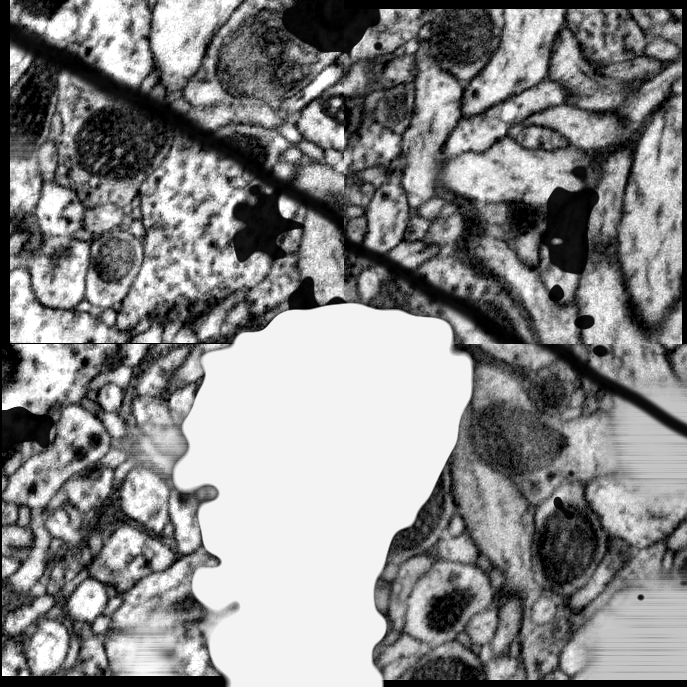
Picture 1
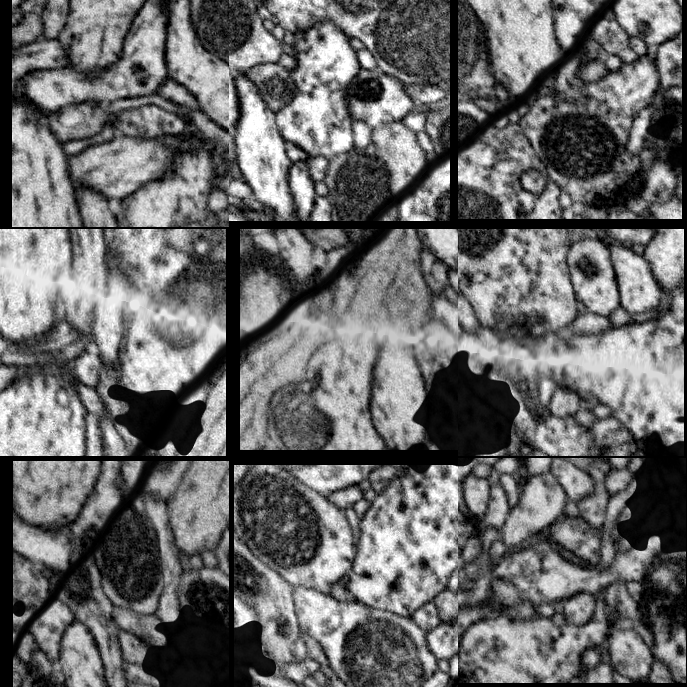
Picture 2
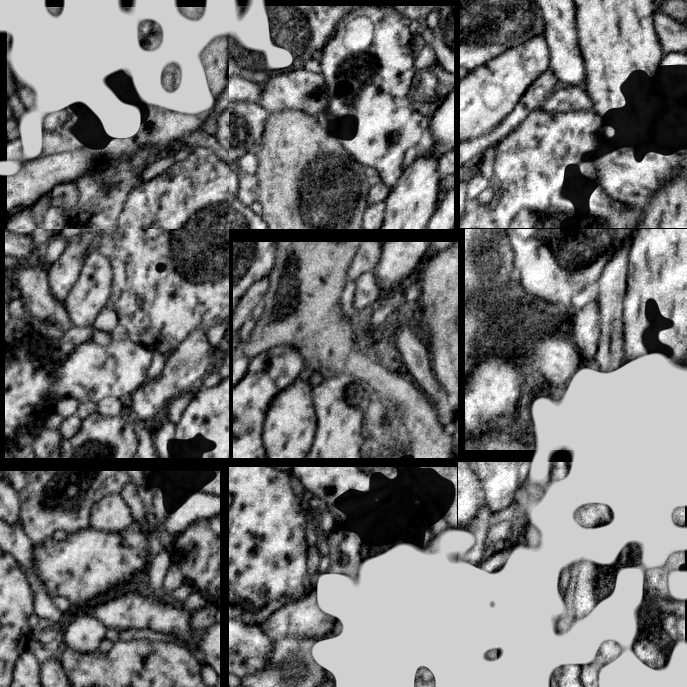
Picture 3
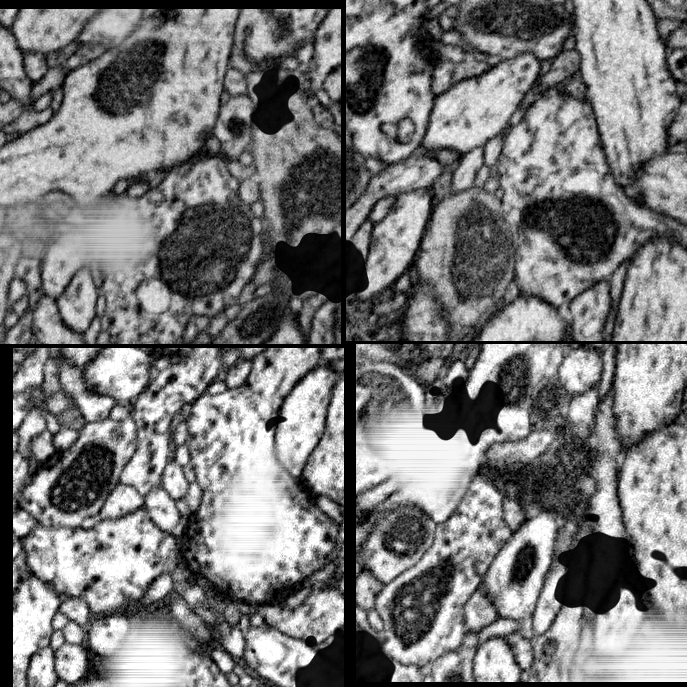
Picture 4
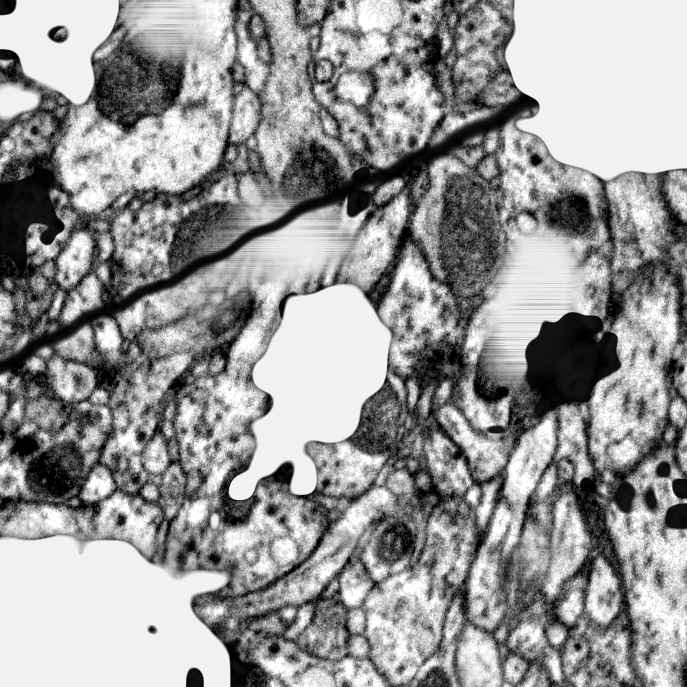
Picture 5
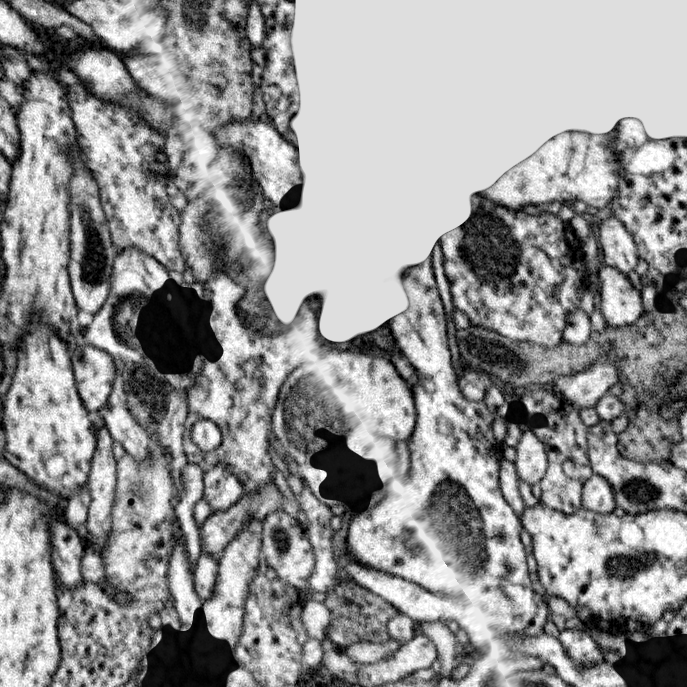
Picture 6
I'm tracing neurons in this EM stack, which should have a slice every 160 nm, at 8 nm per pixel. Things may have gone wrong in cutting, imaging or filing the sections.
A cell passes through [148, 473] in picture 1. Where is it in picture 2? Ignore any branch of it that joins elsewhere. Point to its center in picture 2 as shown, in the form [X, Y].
[542, 499]

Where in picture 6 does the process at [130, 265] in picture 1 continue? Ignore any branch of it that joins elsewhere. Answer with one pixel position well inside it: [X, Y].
[621, 304]

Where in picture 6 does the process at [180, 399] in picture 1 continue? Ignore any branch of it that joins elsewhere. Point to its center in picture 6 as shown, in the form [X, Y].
[450, 543]

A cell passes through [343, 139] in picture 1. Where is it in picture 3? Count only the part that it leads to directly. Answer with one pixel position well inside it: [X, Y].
[298, 91]

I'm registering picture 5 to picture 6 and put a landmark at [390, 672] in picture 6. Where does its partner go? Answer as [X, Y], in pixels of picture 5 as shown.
[291, 679]

